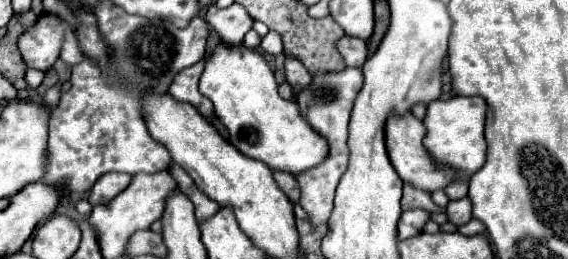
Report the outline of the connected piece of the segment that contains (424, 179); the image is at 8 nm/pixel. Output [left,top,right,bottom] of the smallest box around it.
[385,111,453,193]

